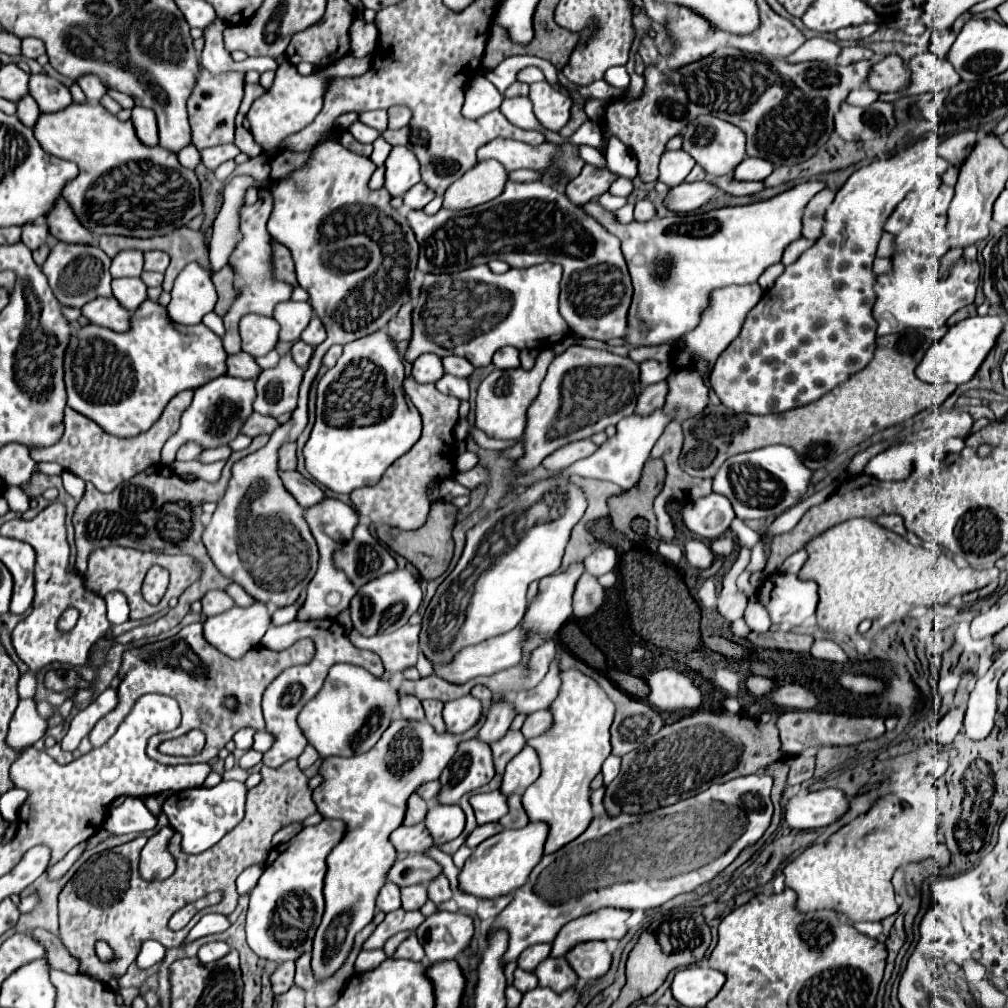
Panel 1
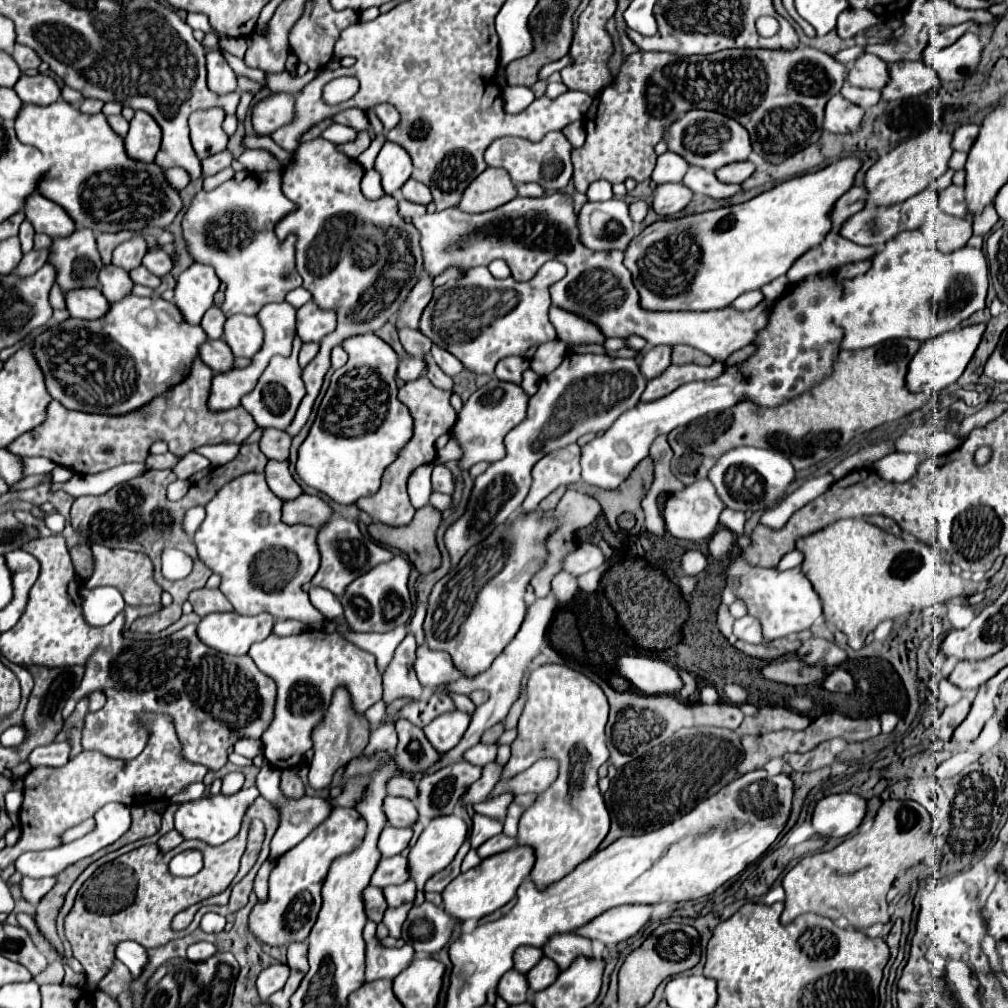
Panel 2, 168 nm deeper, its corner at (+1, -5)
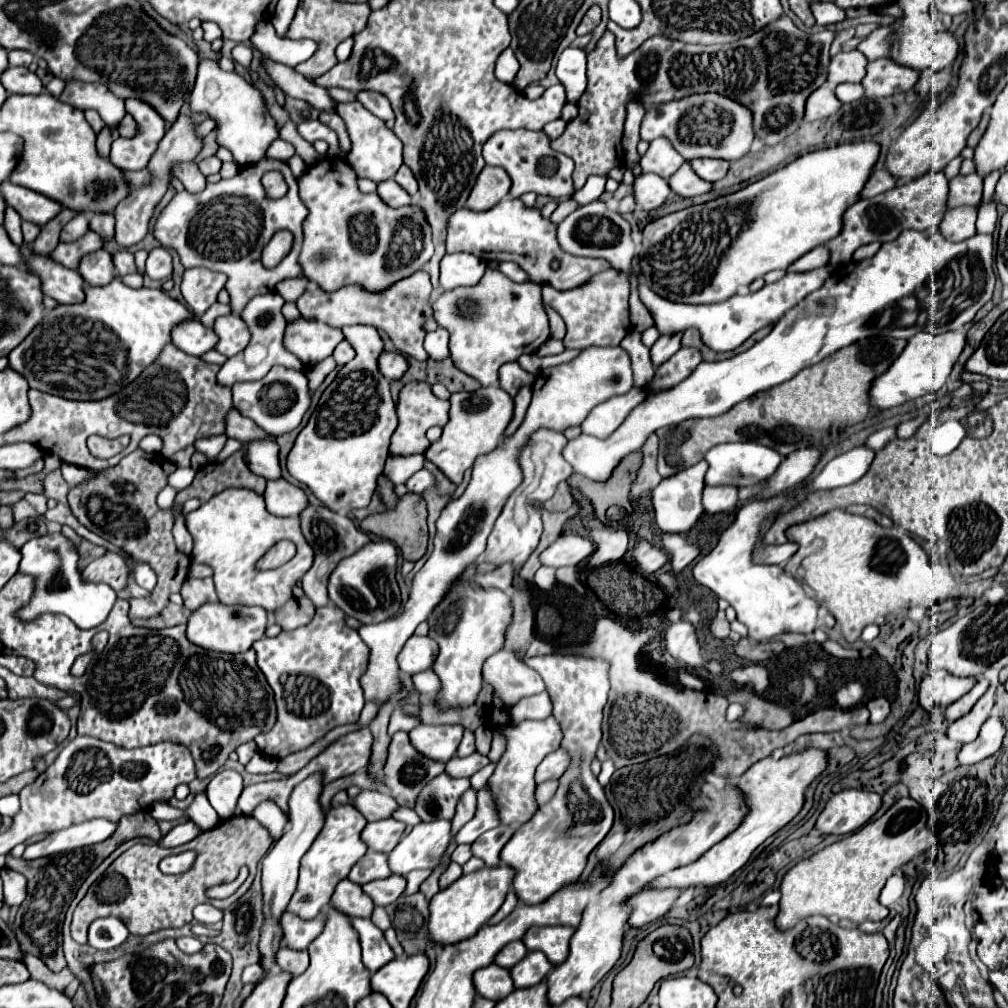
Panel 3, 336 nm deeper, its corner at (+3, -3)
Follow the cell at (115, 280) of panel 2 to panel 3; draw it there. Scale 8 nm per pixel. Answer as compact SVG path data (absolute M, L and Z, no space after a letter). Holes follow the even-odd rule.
M98 249L94 253L88 253L80 259L78 271L82 275L82 279L88 285L106 285L108 281L112 281L116 277L110 253L106 249Z

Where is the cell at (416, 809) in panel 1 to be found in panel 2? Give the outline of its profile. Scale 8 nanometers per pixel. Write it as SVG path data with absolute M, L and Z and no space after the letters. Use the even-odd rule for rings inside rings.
M386 797L384 811L388 815L388 825L392 827L412 827L418 821L416 805L406 797Z

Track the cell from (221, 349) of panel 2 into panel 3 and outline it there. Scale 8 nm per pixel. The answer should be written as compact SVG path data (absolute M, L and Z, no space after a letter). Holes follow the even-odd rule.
M188 319L172 329L172 345L176 345L188 355L200 357L202 353L214 349L216 333L204 327L198 319Z

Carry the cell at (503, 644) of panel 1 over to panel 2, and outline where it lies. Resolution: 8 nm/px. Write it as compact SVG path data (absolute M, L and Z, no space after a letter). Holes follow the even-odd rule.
M422 645L416 651L418 659L414 663L418 681L424 687L438 687L438 685L448 685L454 683L458 677L462 677L462 671L456 669L452 663L450 655L442 651L430 651L426 645Z

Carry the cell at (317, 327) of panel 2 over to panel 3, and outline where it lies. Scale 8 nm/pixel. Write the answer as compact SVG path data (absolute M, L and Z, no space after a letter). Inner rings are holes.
M418 269L410 277L404 277L378 293L368 291L360 285L344 285L342 289L336 289L336 291L324 291L316 283L310 281L306 291L298 297L296 305L302 317L316 317L318 321L324 321L328 325L344 327L344 325L362 323L362 325L382 327L386 335L392 339L394 347L402 351L402 355L424 361L428 353L422 347L424 337L426 337L426 331L422 327L424 327L424 321L432 317L430 293L432 293L430 275L426 269Z

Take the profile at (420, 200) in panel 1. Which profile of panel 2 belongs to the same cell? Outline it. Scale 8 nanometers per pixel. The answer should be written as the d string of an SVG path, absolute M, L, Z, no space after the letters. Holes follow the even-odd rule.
M408 179L408 181L404 183L404 187L400 189L400 193L402 193L404 199L408 199L408 201L412 201L412 203L418 203L418 205L428 205L428 203L432 201L430 189L428 189L426 185L414 181L414 179Z

